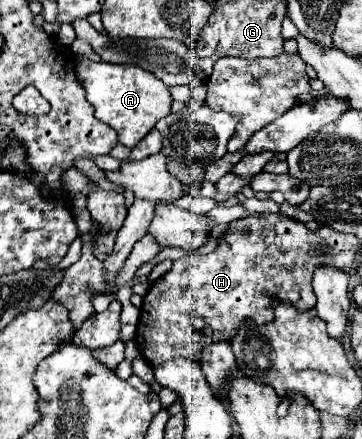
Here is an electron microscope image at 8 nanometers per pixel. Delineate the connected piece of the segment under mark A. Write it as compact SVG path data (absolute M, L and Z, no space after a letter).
M80 57L76 63L76 75L86 89L86 99L96 109L96 119L110 125L118 133L118 143L126 147L136 147L142 137L154 129L154 125L170 113L172 97L168 85L156 79L150 71L134 65L114 65L114 63L94 63L88 57Z

